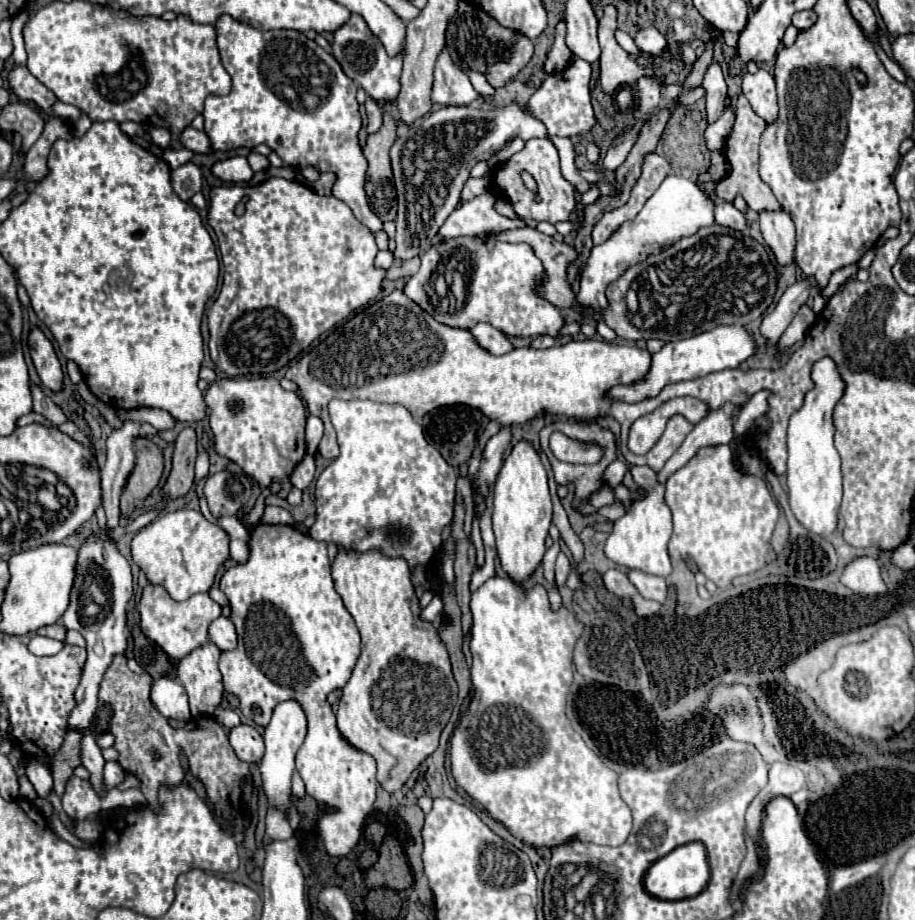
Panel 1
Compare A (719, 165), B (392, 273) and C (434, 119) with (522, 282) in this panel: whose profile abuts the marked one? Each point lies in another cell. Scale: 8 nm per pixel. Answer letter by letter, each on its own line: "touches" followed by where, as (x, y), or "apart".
A: apart
B: touches (417, 270)
C: touches (425, 250)

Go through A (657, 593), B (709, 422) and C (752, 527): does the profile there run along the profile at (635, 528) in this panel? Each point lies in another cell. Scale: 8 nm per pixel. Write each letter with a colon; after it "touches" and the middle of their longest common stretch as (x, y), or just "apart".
A: touches (647, 573)
B: touches (657, 479)
C: touches (670, 515)

